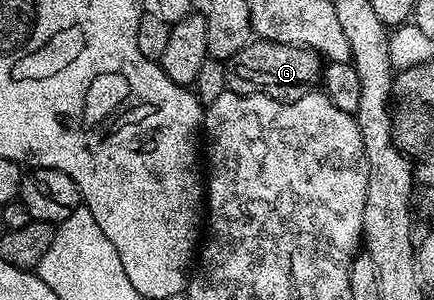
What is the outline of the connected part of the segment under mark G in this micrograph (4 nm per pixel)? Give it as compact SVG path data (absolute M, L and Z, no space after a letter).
M255 38L226 63L226 85L238 95L267 95L276 101L291 103L300 101L300 97L321 84L323 70L324 60L317 51Z

